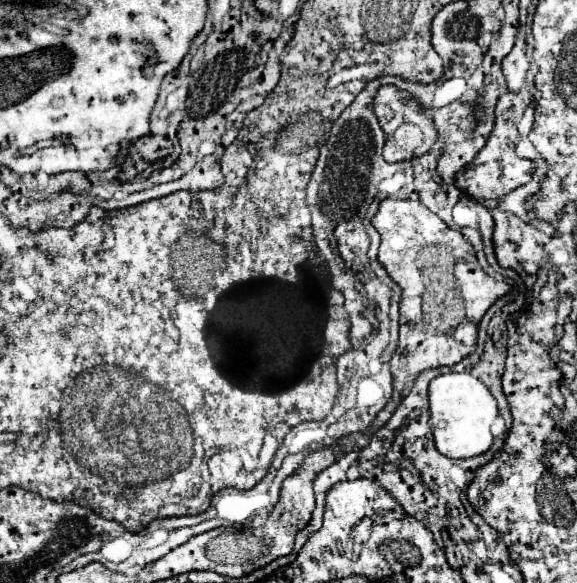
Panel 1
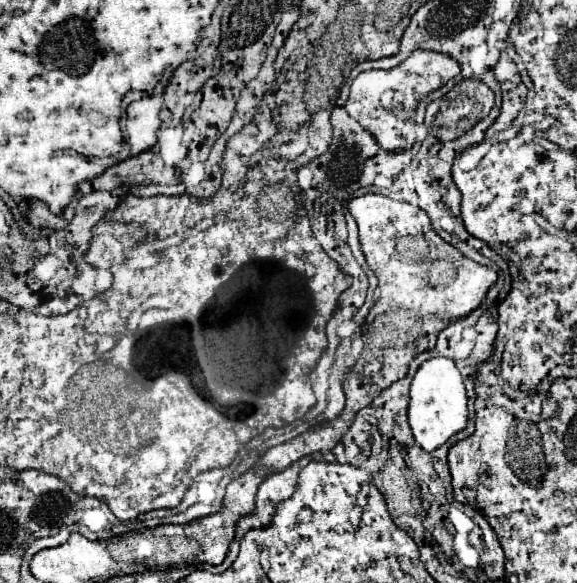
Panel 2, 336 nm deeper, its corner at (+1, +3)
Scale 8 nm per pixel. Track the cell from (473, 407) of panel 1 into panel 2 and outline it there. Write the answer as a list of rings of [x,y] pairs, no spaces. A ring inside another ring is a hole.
[[[431,358],[425,360],[409,388],[409,408],[407,408],[407,418],[411,432],[415,436],[415,442],[425,450],[433,452],[441,444],[445,444],[455,432],[463,430],[467,426],[467,396],[465,396],[465,386],[463,378],[451,358]]]

